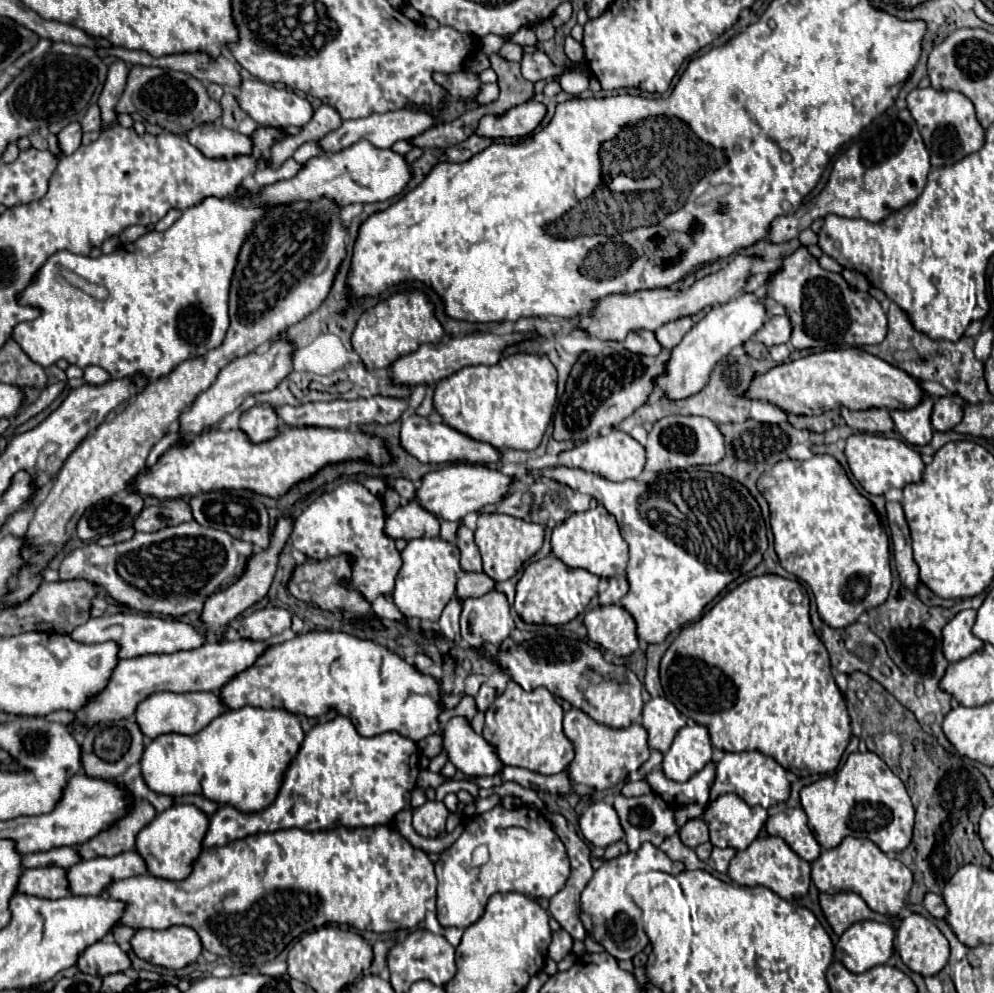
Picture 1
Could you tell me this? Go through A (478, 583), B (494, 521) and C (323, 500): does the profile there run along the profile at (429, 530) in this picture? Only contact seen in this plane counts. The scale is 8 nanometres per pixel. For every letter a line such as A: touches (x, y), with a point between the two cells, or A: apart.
A: apart
B: apart
C: touches (386, 532)

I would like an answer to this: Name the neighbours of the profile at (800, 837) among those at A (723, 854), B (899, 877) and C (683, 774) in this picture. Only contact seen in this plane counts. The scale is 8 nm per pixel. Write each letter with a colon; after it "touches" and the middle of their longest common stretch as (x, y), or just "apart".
A: apart
B: touches (816, 857)
C: apart

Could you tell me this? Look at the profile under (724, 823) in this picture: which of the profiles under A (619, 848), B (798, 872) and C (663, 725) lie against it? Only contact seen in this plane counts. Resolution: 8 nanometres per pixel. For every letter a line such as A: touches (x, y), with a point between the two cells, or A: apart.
A: apart
B: touches (748, 845)
C: apart

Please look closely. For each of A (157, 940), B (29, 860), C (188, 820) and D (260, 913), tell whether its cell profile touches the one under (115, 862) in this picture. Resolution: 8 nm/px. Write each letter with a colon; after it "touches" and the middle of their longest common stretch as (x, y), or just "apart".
A: apart
B: touches (73, 864)
C: touches (142, 859)
D: touches (123, 878)

